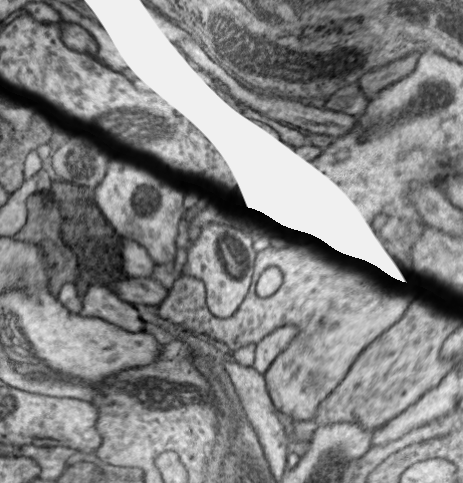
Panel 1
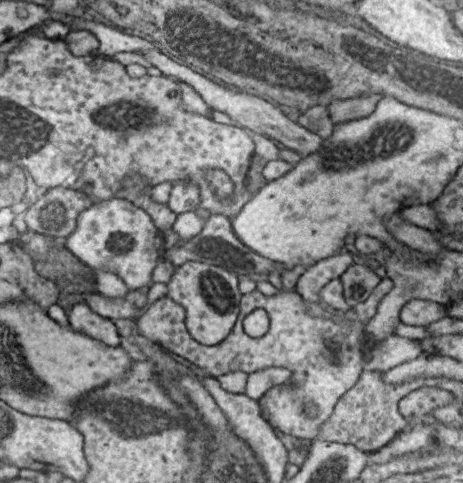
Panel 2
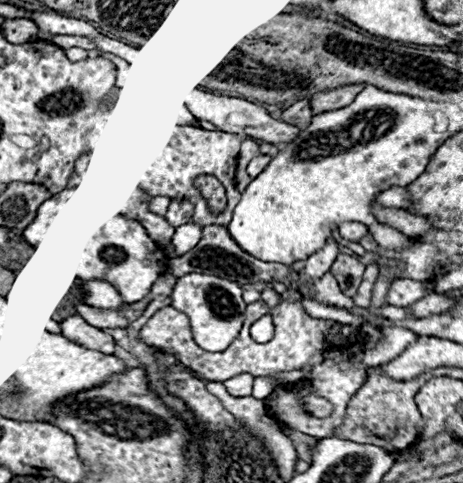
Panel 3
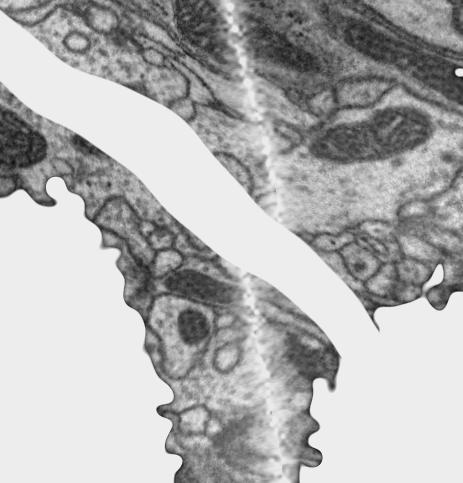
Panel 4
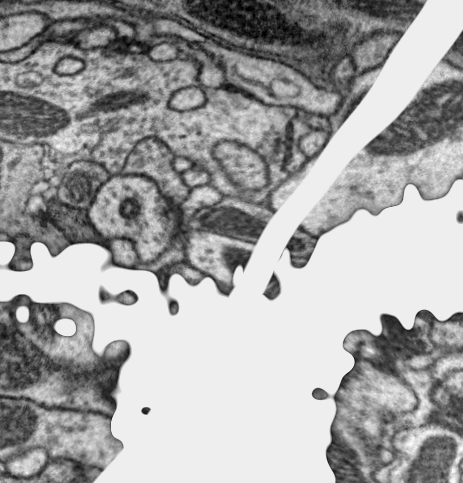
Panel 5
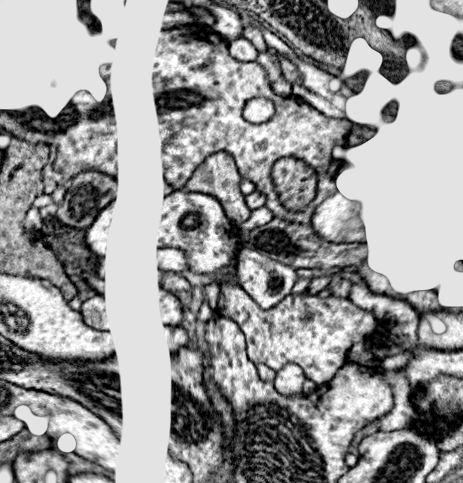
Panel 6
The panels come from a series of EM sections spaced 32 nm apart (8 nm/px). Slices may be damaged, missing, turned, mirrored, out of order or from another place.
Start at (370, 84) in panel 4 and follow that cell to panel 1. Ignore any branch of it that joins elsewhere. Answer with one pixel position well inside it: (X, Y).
(378, 81)

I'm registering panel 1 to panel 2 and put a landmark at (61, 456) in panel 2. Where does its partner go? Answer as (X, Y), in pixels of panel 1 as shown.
(67, 432)

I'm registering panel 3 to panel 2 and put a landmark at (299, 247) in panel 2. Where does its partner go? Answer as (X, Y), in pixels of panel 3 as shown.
(289, 242)

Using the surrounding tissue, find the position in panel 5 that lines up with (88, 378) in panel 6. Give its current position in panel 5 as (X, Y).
(108, 378)

